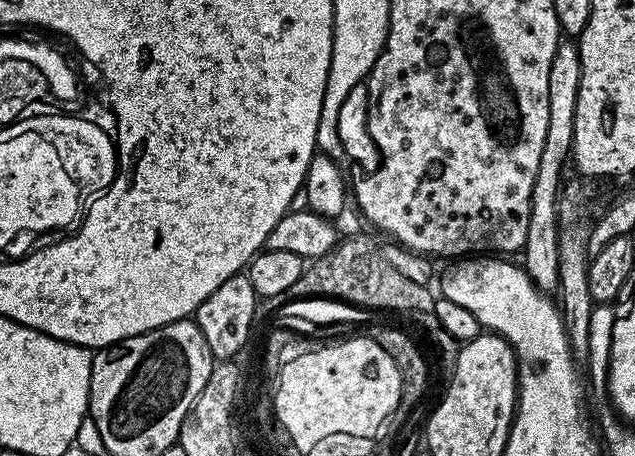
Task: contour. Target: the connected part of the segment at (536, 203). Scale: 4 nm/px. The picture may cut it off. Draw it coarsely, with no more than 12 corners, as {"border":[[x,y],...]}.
{"border":[[559,40],[532,183],[526,274],[558,288],[558,199],[574,147],[580,55]]}

